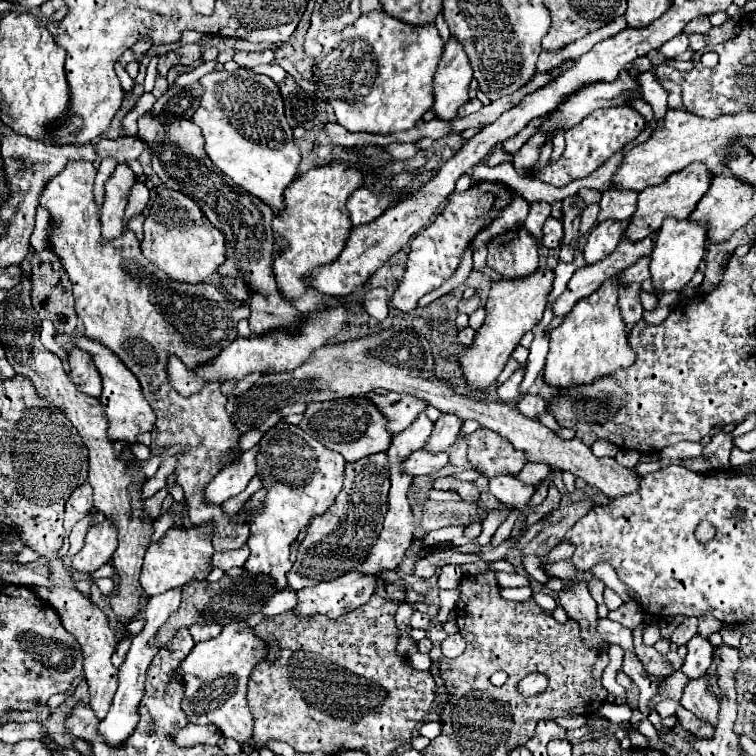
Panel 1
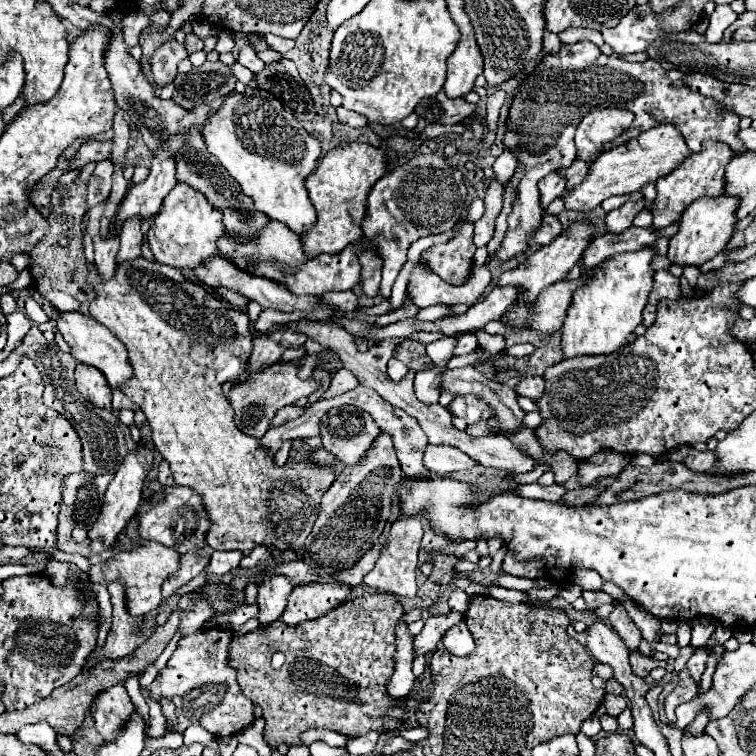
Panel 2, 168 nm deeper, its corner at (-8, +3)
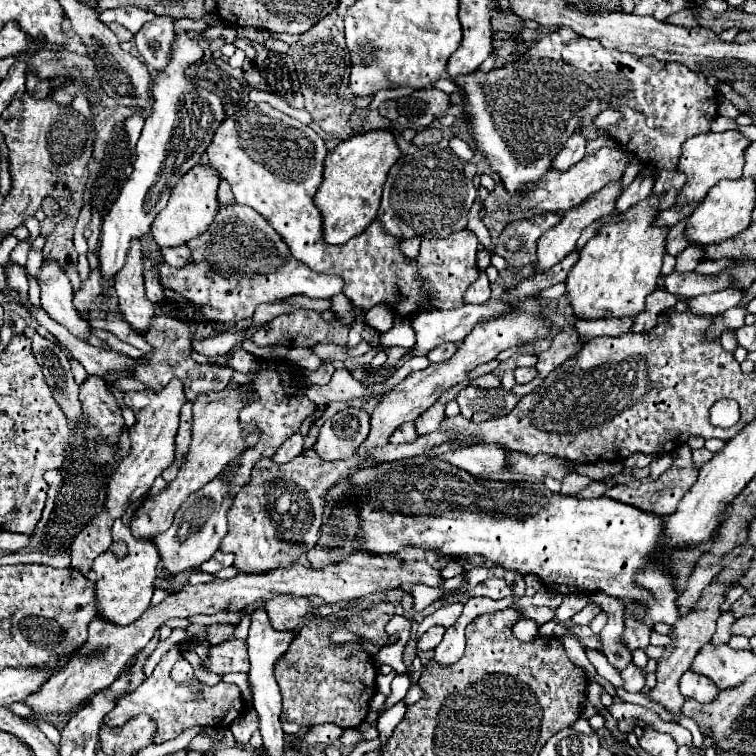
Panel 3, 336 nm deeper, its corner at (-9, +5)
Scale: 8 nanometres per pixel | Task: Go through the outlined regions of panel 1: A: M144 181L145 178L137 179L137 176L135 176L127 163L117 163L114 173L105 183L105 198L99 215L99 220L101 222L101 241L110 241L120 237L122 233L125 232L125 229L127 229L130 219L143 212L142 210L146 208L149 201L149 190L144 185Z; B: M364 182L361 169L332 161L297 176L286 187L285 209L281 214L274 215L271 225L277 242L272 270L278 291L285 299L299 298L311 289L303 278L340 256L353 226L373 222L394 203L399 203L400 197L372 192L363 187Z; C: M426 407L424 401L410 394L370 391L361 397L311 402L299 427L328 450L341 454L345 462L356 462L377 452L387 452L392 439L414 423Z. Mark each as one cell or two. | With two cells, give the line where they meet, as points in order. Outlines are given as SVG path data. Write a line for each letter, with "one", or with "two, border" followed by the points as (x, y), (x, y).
A: two, border (136, 178), (127, 192), (122, 216), (122, 227), (124, 229)
B: two, border (362, 187), (358, 187), (349, 196), (346, 203), (349, 220), (353, 225)
C: two, border (362, 397), (368, 399), (378, 409), (386, 421), (387, 433), (392, 438)

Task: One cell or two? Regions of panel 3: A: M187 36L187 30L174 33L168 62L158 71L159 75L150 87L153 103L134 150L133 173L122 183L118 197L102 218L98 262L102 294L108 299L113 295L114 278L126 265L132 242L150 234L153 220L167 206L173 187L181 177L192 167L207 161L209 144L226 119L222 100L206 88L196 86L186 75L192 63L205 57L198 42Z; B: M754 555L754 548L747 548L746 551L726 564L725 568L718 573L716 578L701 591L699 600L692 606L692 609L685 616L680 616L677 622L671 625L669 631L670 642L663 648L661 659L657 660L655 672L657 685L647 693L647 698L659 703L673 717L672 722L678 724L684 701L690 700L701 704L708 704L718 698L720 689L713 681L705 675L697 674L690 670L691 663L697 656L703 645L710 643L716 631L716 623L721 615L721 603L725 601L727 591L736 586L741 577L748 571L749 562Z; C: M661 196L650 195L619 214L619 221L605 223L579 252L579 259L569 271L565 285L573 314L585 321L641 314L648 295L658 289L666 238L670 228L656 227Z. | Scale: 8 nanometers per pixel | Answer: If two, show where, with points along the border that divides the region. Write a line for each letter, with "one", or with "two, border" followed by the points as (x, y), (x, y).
A: one
B: two, border (689, 670), (679, 680), (679, 692), (686, 699)
C: one

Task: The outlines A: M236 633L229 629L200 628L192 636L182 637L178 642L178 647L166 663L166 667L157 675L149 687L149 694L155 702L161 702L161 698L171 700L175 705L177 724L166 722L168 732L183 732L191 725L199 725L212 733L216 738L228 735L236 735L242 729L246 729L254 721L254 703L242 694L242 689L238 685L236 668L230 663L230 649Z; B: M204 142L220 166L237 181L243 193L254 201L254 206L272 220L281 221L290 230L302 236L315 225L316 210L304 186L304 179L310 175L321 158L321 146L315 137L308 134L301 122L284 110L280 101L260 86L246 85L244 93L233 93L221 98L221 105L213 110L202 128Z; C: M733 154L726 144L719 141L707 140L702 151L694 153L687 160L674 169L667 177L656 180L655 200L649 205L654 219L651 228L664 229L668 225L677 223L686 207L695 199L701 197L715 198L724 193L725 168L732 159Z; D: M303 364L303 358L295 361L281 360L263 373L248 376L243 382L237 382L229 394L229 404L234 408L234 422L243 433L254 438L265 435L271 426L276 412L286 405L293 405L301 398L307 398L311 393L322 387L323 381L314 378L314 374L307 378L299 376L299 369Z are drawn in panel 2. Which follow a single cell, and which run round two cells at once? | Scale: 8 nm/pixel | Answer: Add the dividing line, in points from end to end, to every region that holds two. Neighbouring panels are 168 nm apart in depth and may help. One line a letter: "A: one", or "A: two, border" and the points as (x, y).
A: one
B: one
C: one
D: one

